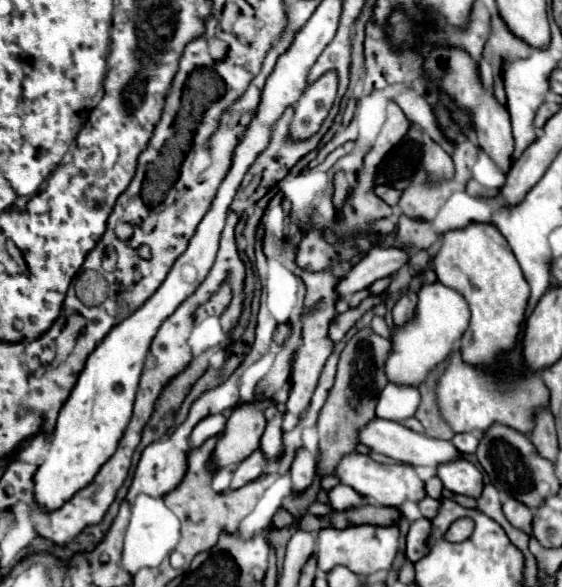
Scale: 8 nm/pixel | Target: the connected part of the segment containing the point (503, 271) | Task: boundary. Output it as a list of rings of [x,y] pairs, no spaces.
[[[482,222],[444,232],[442,248],[434,258],[434,272],[444,286],[460,292],[470,306],[470,326],[462,334],[462,360],[480,368],[494,366],[502,354],[516,346],[530,296],[530,286],[506,238],[494,224]]]

